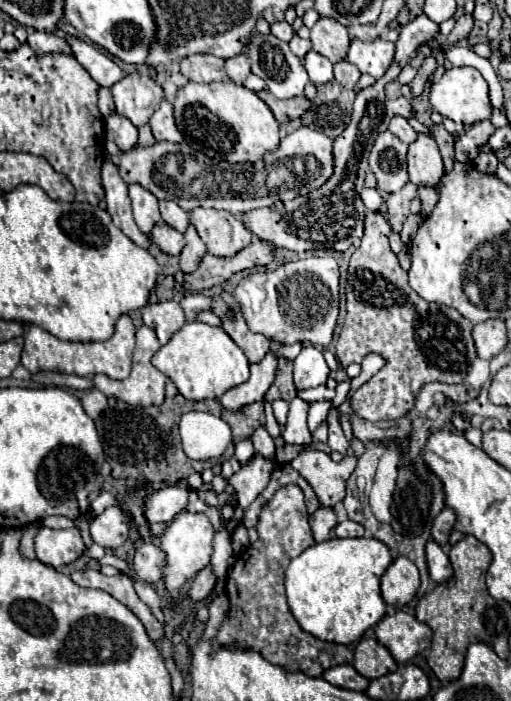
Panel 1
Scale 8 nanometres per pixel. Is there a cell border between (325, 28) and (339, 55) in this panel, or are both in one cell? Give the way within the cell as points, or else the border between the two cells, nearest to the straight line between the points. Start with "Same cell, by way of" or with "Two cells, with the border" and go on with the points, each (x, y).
Same cell, by way of (333, 40)

